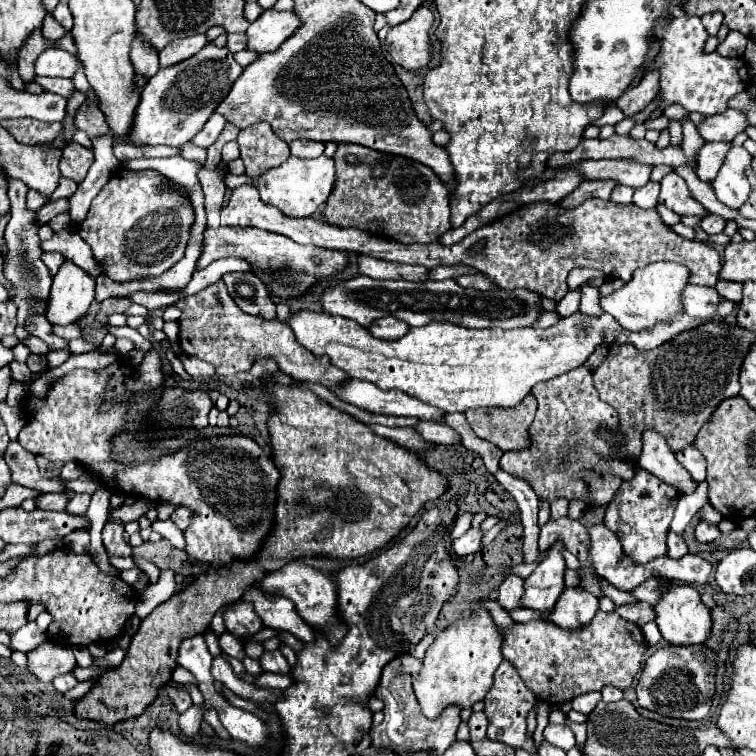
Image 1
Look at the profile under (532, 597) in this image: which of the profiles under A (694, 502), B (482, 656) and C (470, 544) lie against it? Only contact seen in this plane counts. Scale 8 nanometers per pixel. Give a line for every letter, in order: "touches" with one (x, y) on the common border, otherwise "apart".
A: apart
B: apart
C: apart

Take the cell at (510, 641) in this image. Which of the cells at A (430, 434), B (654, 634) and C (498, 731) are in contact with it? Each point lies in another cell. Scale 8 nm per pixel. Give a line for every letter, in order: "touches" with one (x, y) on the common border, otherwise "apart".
A: apart
B: touches (644, 637)
C: touches (521, 678)

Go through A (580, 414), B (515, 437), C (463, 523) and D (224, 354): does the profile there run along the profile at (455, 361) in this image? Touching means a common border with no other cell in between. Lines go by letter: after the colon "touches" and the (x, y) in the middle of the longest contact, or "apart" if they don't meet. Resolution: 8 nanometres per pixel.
A: touches (555, 377)
B: touches (498, 407)
C: apart
D: touches (315, 354)

